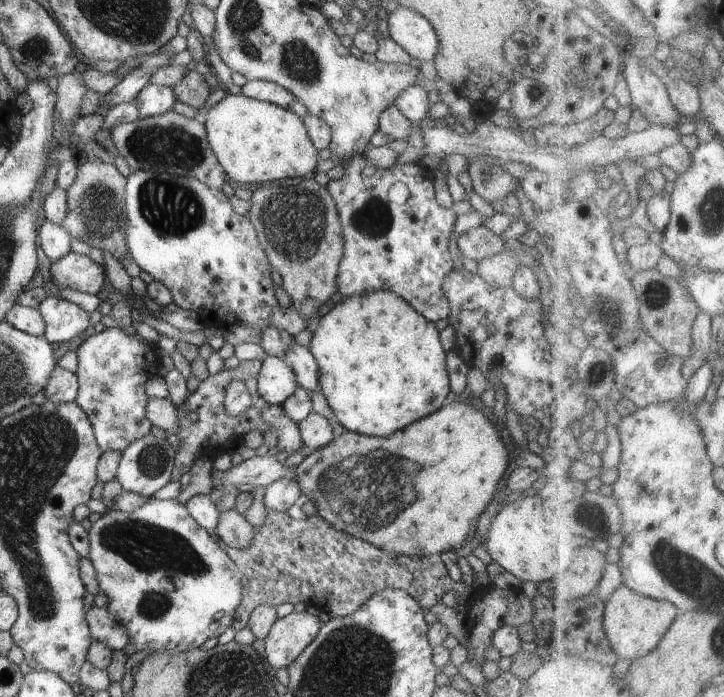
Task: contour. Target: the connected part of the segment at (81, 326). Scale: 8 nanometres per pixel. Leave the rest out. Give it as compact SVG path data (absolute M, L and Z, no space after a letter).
M49 294L37 309L46 323L43 337L51 344L66 342L88 328L90 314L61 296Z

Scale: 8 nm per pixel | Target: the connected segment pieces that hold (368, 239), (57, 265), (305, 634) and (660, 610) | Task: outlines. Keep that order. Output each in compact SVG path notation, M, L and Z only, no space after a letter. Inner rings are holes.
M364 152L356 153L353 157L342 160L336 160L336 163L343 167L344 174L339 179L330 179L326 188L330 193L330 196L333 198L334 204L337 208L337 214L340 219L340 224L342 227L341 233L344 239L344 252L342 255L342 260L340 261L337 277L336 277L336 288L337 291L342 294L342 296L352 296L360 293L367 293L375 290L387 290L397 294L400 298L408 301L408 304L412 305L412 308L416 309L416 312L419 312L432 322L438 322L438 320L442 320L442 318L447 318L449 313L449 300L447 296L444 296L443 291L443 282L447 277L447 274L457 265L453 264L453 259L450 256L450 252L448 251L448 244L450 244L449 240L451 239L451 234L453 230L453 226L456 222L456 213L450 208L444 208L438 201L435 193L435 186L433 183L433 172L431 172L428 168L424 167L418 163L394 163L390 168L381 169L376 165L372 164L372 161L369 161ZM396 182L402 182L402 184L406 184L409 190L409 196L406 202L403 204L393 203L388 199L388 190L396 184Z
M72 251L51 263L50 274L51 283L54 282L60 290L72 289L96 295L107 286L104 267Z
M293 611L277 618L264 639L264 654L272 668L286 668L315 639L323 622L313 611Z
M625 584L607 601L605 625L616 652L621 658L635 661L660 646L681 613L681 608L672 601L647 597Z

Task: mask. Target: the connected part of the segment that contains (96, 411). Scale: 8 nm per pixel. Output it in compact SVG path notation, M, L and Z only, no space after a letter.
M106 327L104 331L86 338L78 347L77 355L79 361L75 373L79 391L75 401L88 415L97 443L103 452L107 450L122 452L132 444L132 441L148 436L152 425L145 415L145 406L149 398L144 392L144 384L150 378L159 375L159 360L162 360L153 346L138 334L130 335L118 327Z

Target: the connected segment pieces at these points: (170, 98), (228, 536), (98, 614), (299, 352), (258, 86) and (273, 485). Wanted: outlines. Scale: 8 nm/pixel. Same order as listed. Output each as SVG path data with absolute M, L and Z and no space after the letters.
M148 83L133 100L138 108L139 118L156 117L170 111L177 102L174 91L170 87Z
M222 511L219 514L219 523L214 534L223 541L224 545L243 549L251 543L254 529L238 511Z
M92 607L86 611L85 620L93 640L107 645L113 652L122 651L129 643L125 628L114 623L104 607Z
M294 343L287 351L284 360L286 360L297 376L298 385L308 392L321 392L319 368L314 355L308 347L299 346L297 343Z
M246 81L246 84L241 86L240 92L244 96L266 101L291 110L294 114L300 116L300 118L304 118L309 114L308 109L296 96L288 92L283 86L270 81Z
M288 477L276 479L265 487L264 504L268 511L286 511L302 499L299 484Z

